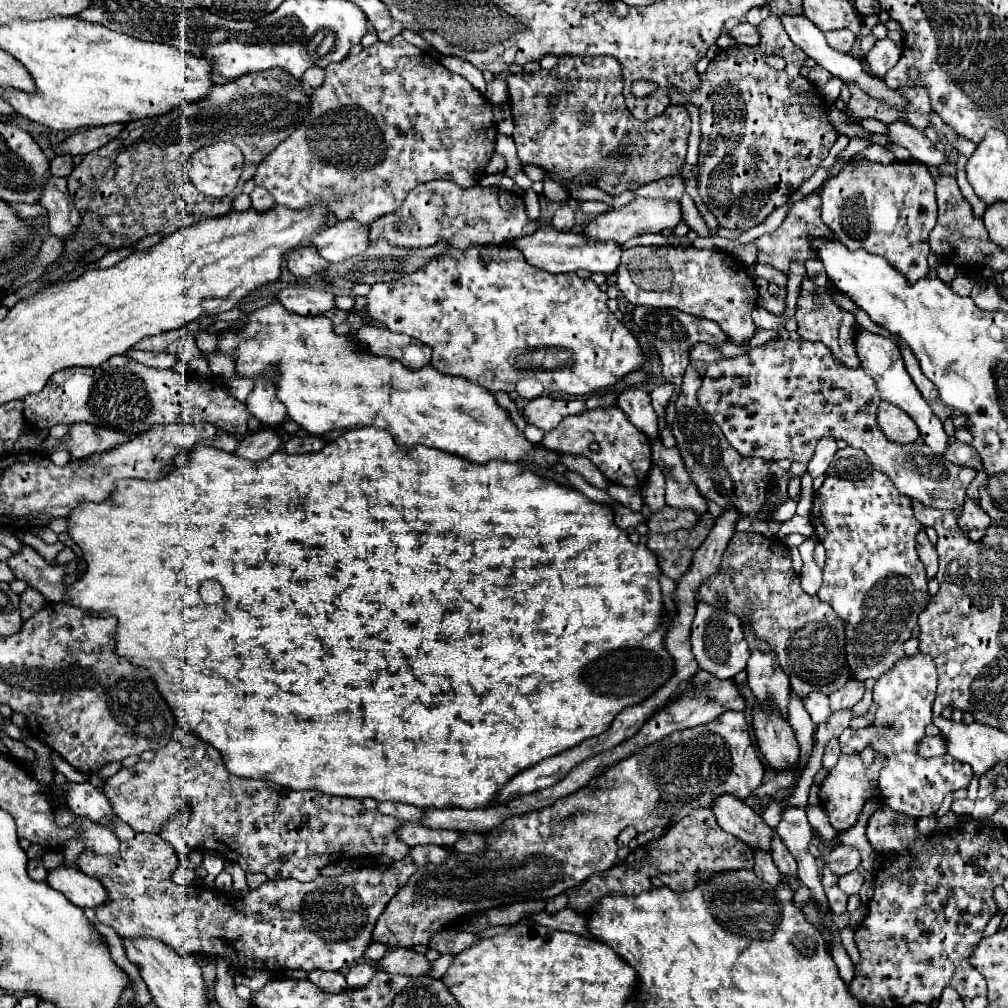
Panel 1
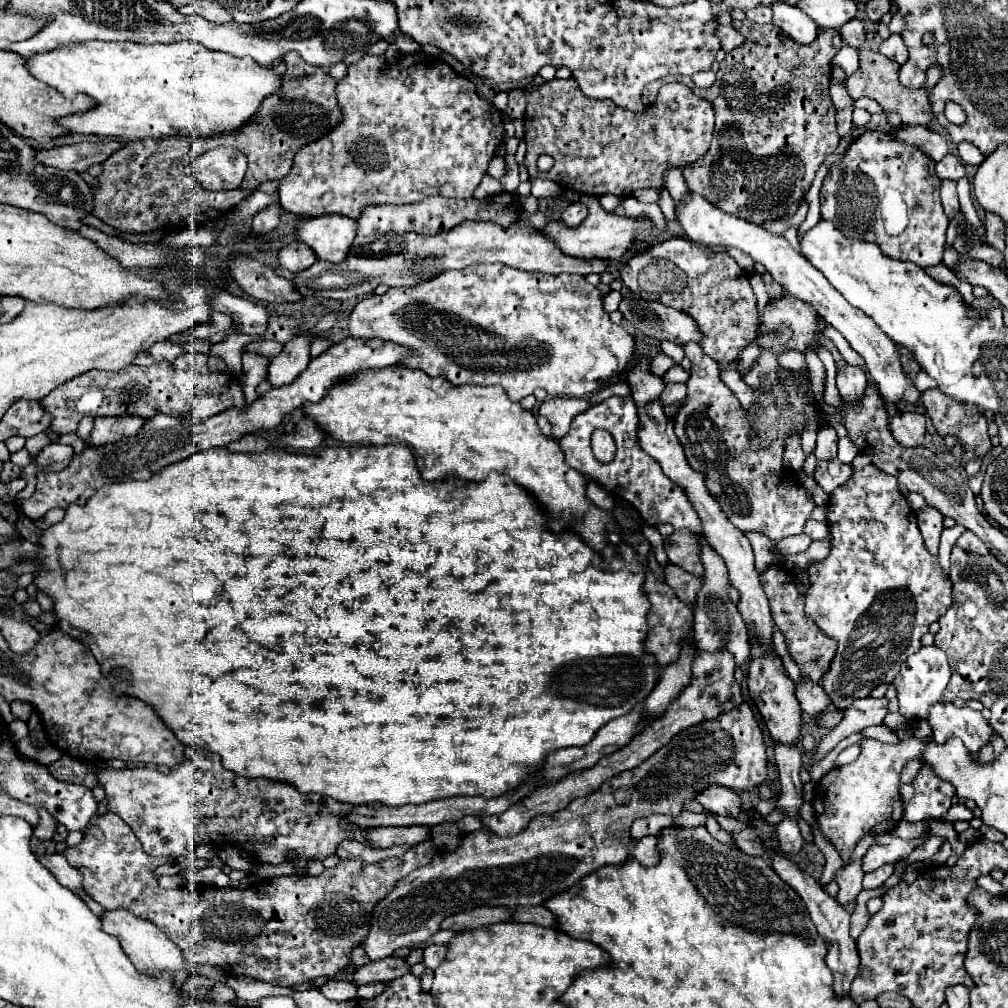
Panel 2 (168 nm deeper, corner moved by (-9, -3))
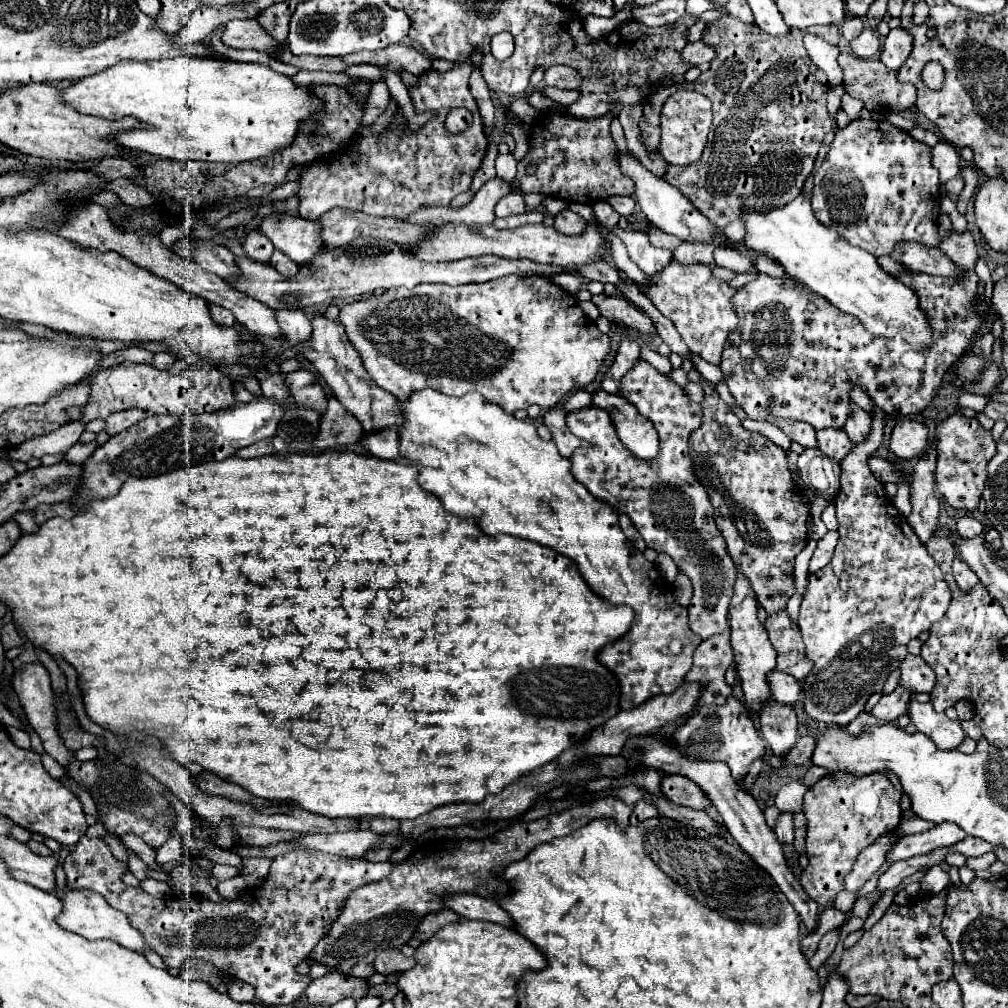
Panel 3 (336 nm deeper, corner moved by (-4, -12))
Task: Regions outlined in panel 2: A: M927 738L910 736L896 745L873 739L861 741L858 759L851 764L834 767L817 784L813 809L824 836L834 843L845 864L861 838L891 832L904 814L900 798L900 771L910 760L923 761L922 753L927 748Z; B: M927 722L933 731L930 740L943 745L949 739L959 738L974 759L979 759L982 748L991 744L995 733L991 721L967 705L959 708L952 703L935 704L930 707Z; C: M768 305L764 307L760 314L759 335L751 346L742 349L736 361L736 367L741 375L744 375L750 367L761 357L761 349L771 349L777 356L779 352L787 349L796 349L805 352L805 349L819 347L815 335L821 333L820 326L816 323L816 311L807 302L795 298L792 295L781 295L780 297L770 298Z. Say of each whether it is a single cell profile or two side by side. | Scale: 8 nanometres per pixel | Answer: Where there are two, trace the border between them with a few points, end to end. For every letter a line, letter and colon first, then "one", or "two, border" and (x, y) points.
A: one
B: one
C: one

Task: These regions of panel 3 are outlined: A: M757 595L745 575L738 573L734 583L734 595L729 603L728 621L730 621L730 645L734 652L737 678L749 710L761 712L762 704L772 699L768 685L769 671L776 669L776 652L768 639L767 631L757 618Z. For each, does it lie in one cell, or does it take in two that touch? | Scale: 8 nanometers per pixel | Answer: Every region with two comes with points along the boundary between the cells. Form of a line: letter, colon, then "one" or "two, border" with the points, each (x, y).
A: one

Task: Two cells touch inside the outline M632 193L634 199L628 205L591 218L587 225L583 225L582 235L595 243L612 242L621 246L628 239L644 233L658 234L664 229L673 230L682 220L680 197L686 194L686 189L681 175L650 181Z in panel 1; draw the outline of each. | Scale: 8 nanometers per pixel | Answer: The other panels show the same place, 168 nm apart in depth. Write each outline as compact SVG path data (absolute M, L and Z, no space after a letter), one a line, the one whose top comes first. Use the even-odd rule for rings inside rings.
M681 175L657 179L632 191L634 198L643 197L659 200L680 200L686 194Z
M638 197L630 201L628 205L591 218L591 221L589 221L587 225L583 225L582 235L584 235L588 241L595 243L612 242L621 246L628 241L628 239L638 237L638 235L644 235L644 233L658 234L664 229L673 230L681 220L680 200L659 200Z

